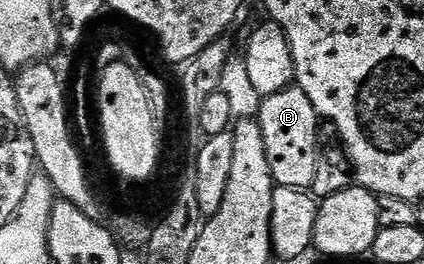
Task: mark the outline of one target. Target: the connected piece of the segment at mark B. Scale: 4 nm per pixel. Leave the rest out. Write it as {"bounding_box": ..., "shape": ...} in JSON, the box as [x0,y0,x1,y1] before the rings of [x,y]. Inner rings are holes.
{"bounding_box":[256,88,320,190],"shape":[[[297,88],[281,90],[272,96],[261,99],[256,120],[264,132],[264,152],[268,152],[268,168],[272,168],[275,183],[297,190],[310,190],[312,180],[316,180],[316,164],[320,147],[318,147],[318,122],[320,115],[314,110],[312,100],[304,96],[304,92]]]}

